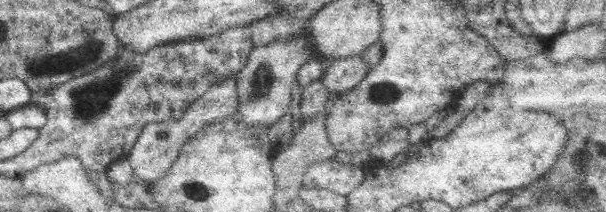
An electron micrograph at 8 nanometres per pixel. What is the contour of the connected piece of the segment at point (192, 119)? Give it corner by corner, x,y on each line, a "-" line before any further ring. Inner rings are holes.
235,72
229,78
225,78
221,84
215,84
209,92
200,96
178,121
169,119
168,121
147,123
127,156
136,178
146,185
157,182
159,178
163,178
169,172
169,168
173,166
173,162
177,160
177,156
181,152
181,146
189,138
193,138
199,130
203,130
203,126
221,122
223,118
235,113
238,107
237,81
238,72

